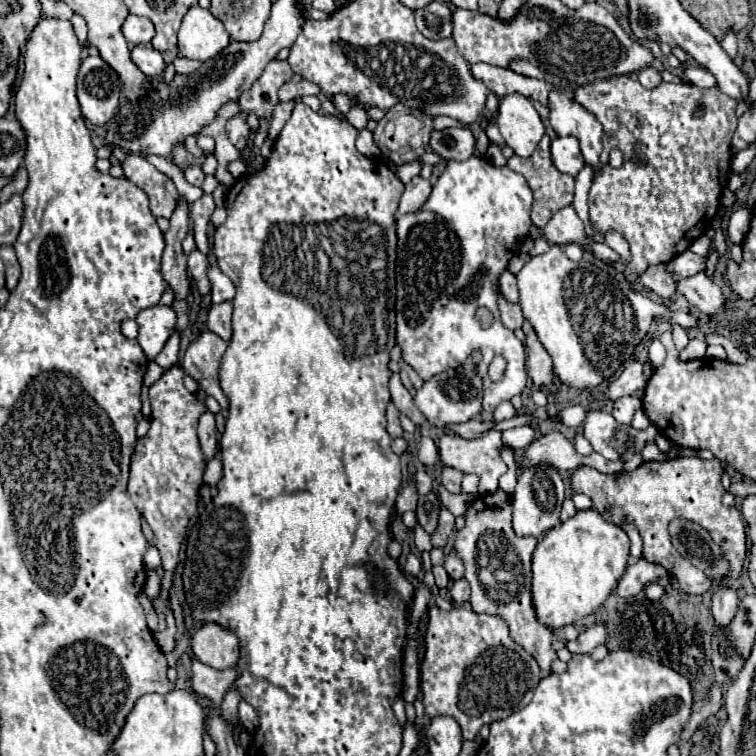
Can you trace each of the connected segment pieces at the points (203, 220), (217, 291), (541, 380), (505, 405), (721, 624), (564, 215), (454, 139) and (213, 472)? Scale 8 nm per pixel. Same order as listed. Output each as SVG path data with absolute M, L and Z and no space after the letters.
M203 194L199 200L195 200L189 206L189 218L193 224L193 236L199 252L209 254L209 240L207 240L207 226L209 226L209 216L215 210L215 202L211 194Z
M209 266L207 276L211 280L211 298L215 304L231 300L235 296L235 286L231 278L227 278L227 274L223 274L217 266Z
M523 322L523 332L525 332L525 350L527 350L527 372L537 388L551 388L553 386L553 368L551 368L551 356L539 342L531 322Z
M507 400L501 402L497 406L493 416L496 421L503 421L512 418L515 414L515 408L513 407L512 403L509 400Z
M721 586L713 594L713 618L717 628L727 628L731 624L731 618L735 618L735 610L739 608L739 598L735 588L731 586Z
M573 204L557 210L553 214L553 218L547 222L547 226L543 228L545 238L551 244L559 244L565 246L569 242L581 244L585 246L585 230L583 230L583 222L579 220Z
M469 128L435 130L429 144L443 160L467 160L475 152L475 138Z
M213 458L209 464L207 464L207 468L205 468L205 474L203 474L203 482L205 484L217 484L219 482L219 478L223 476L223 466L221 466L221 460L219 458Z

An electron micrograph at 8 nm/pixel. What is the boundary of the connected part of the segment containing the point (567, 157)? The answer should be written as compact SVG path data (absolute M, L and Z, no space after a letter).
M573 136L555 138L551 142L551 158L557 170L569 176L577 176L579 170L585 166L583 154L579 154L579 140Z

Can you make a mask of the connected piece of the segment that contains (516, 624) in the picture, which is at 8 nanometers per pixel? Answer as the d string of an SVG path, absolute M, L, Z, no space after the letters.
M501 490L479 496L477 500L471 502L467 510L467 522L465 526L457 532L453 550L465 564L465 580L471 584L471 606L475 612L491 612L499 614L511 628L511 638L527 650L539 664L543 672L551 672L551 662L557 658L557 654L551 650L553 636L551 632L537 620L535 608L533 608L533 598L531 598L531 556L535 550L537 540L535 538L519 538L513 528L511 528L511 502L509 496Z

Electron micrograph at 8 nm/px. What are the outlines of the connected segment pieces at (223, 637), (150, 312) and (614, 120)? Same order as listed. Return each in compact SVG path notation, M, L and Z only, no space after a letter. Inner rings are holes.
M215 622L203 624L191 636L191 646L199 662L211 668L227 670L239 662L239 638Z
M161 304L151 306L151 308L147 308L147 310L141 310L141 312L137 314L137 324L139 324L137 342L139 342L139 338L141 338L141 348L143 348L143 352L145 352L145 356L147 356L149 362L155 360L155 356L163 350L165 342L169 340L169 336L171 336L173 330L175 330L175 322L177 322L175 312L173 312L169 306L161 306Z
M613 76L583 84L575 90L575 100L593 112L603 124L599 172L589 190L593 234L605 236L607 232L615 230L629 242L631 262L625 266L623 274L629 282L639 282L641 274L649 266L669 262L711 228L713 216L719 208L721 190L727 186L727 176L731 174L731 138L737 126L737 100L723 94L719 88L699 88L687 82L661 82L659 86L647 90L629 76ZM697 108L703 110L701 116L695 116ZM611 148L619 148L625 154L625 162L619 170L609 166Z

